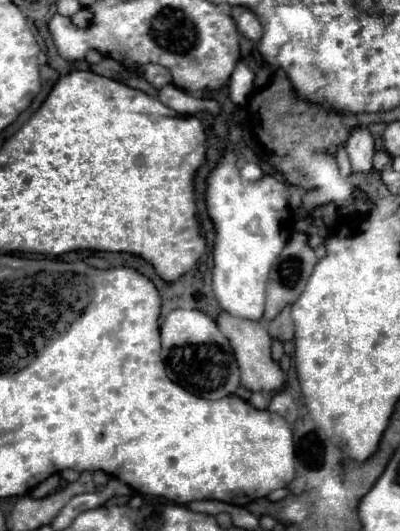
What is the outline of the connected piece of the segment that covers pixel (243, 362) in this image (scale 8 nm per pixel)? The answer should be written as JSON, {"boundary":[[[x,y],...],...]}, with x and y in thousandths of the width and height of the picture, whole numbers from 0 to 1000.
{"boundary":[[[553,586],[538,601],[548,623],[573,638],[588,676],[593,676],[593,691],[603,702],[603,729],[623,733],[623,736],[693,736],[708,729],[713,721],[713,702],[703,699],[703,691],[678,676],[678,635],[663,620],[663,605],[623,605],[623,601],[593,601],[583,593],[573,593],[568,586]]]}

